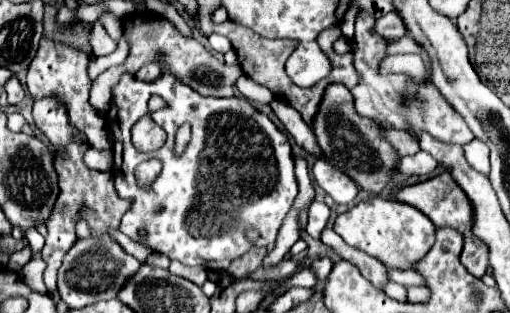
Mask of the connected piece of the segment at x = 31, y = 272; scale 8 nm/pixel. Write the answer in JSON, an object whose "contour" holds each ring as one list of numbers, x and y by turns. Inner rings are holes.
{"contour":[[31,259,23,271,21,271,21,279,37,293,47,293,47,287,43,283,43,271,45,271,45,261,43,259]]}

